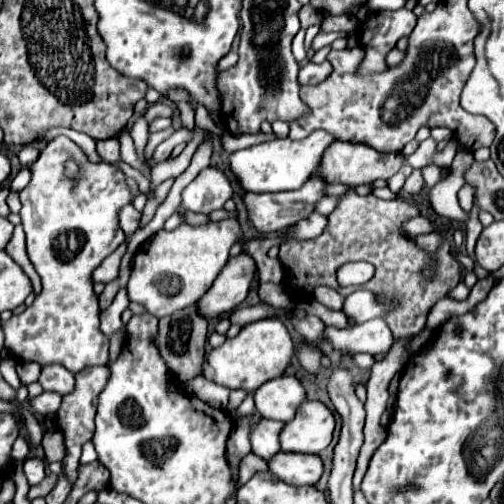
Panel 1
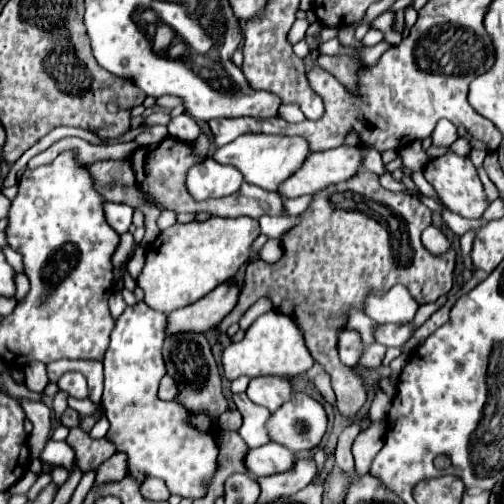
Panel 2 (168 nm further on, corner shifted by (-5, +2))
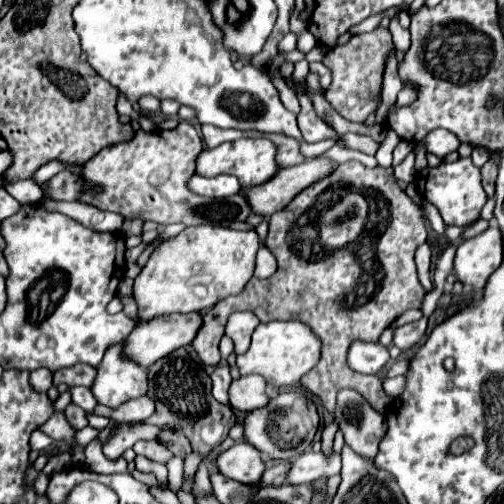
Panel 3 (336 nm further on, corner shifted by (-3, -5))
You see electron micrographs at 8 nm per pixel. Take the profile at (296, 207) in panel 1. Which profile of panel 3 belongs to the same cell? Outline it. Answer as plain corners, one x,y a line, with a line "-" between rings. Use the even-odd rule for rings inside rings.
181,120
175,130
137,130
135,136
127,142
119,142
113,146
103,148
97,156
93,156
83,167
83,186
85,190
79,196
79,202
91,204
99,210
109,210
115,214
121,214
125,220
127,218
141,218
141,220
151,220
157,222
159,226
167,226
173,222
181,222
185,226
201,226
201,224
211,224
211,226
231,226
233,222
243,222
251,212
249,204
245,204
245,196
227,196
223,200
211,200
205,196
199,196
189,190
187,182
195,174
195,158
197,152
201,152
203,142
195,128

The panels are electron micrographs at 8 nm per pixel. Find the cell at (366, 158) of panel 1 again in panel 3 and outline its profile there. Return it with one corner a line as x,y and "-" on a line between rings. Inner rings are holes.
329,158
305,160
291,168
281,168
275,176
271,176
265,184
257,184
257,188
247,188
245,200
253,214
269,218
273,212
279,212
309,184
317,182
317,178
325,178
335,164

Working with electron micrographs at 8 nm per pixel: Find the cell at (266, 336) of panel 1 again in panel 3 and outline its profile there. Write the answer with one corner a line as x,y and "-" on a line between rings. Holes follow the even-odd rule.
271,320
259,324
253,332
253,342
245,354
237,356
237,366
243,376
259,374
271,386
293,386
307,374
321,358
321,340
309,332
309,326
299,320

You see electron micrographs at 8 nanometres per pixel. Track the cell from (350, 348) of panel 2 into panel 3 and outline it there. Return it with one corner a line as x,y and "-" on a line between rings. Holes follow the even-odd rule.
353,342
349,348
349,366
361,374
377,374
389,362
389,350
381,344

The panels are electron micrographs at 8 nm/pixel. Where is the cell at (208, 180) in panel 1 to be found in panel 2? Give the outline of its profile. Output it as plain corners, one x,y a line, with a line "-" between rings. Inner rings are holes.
209,157
197,163
187,173
187,191
195,201
219,199
239,191
243,183
241,173
235,167
227,167

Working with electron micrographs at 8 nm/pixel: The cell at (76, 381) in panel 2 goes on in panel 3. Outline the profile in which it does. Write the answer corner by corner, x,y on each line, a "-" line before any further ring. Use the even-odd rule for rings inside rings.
75,386
71,388
71,396
73,396
73,402
77,406
81,406
85,412
93,412
93,408
97,406
97,400
93,396
93,392
85,386

